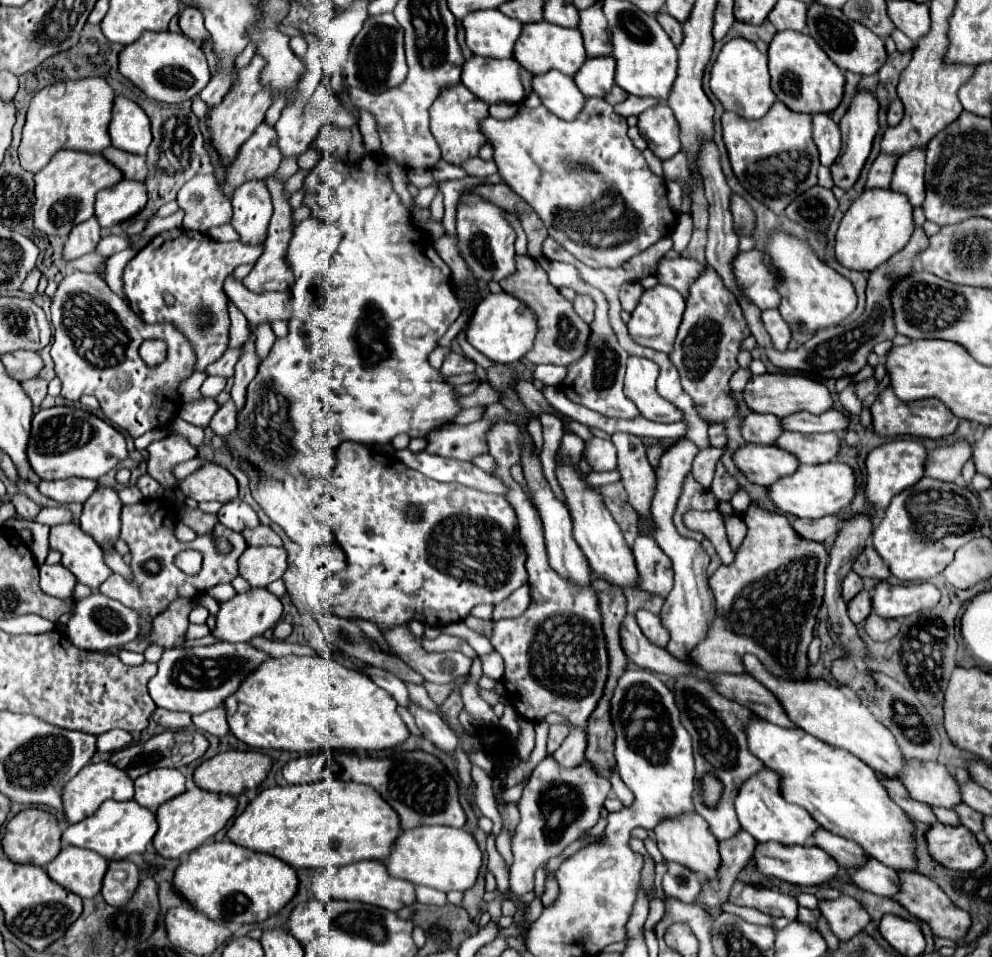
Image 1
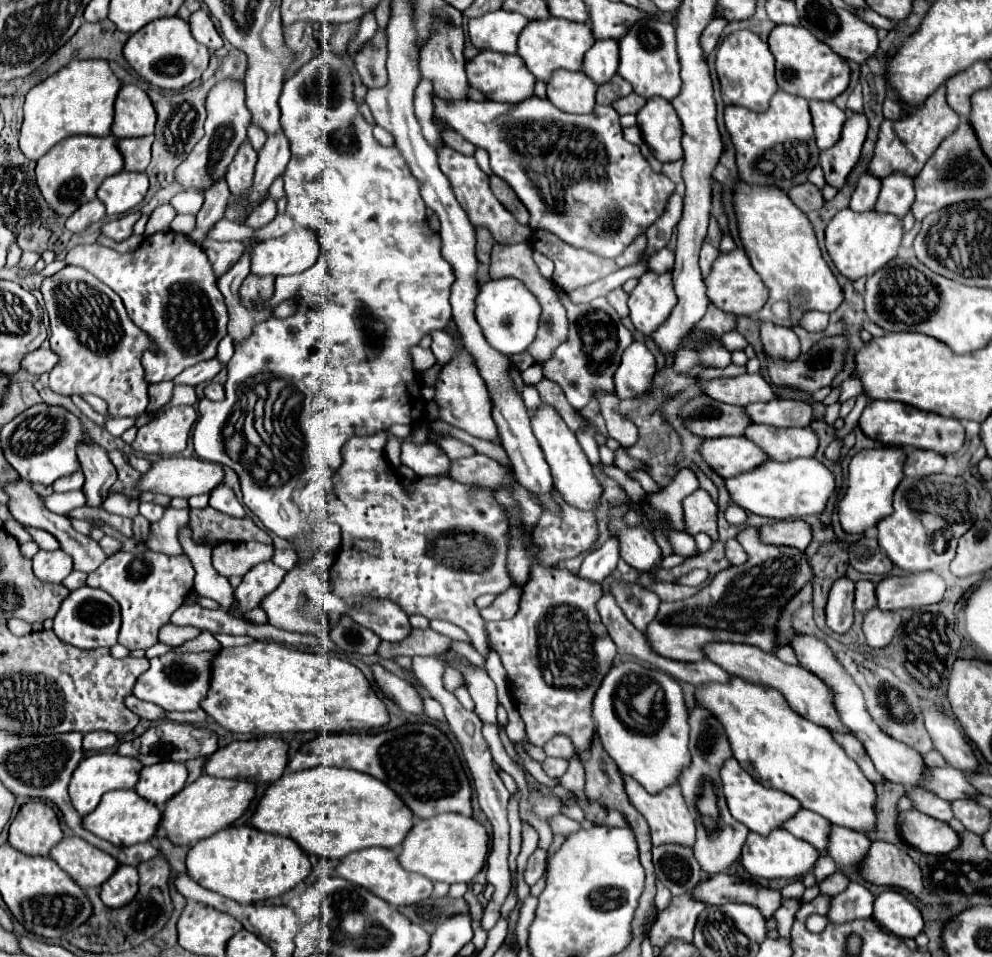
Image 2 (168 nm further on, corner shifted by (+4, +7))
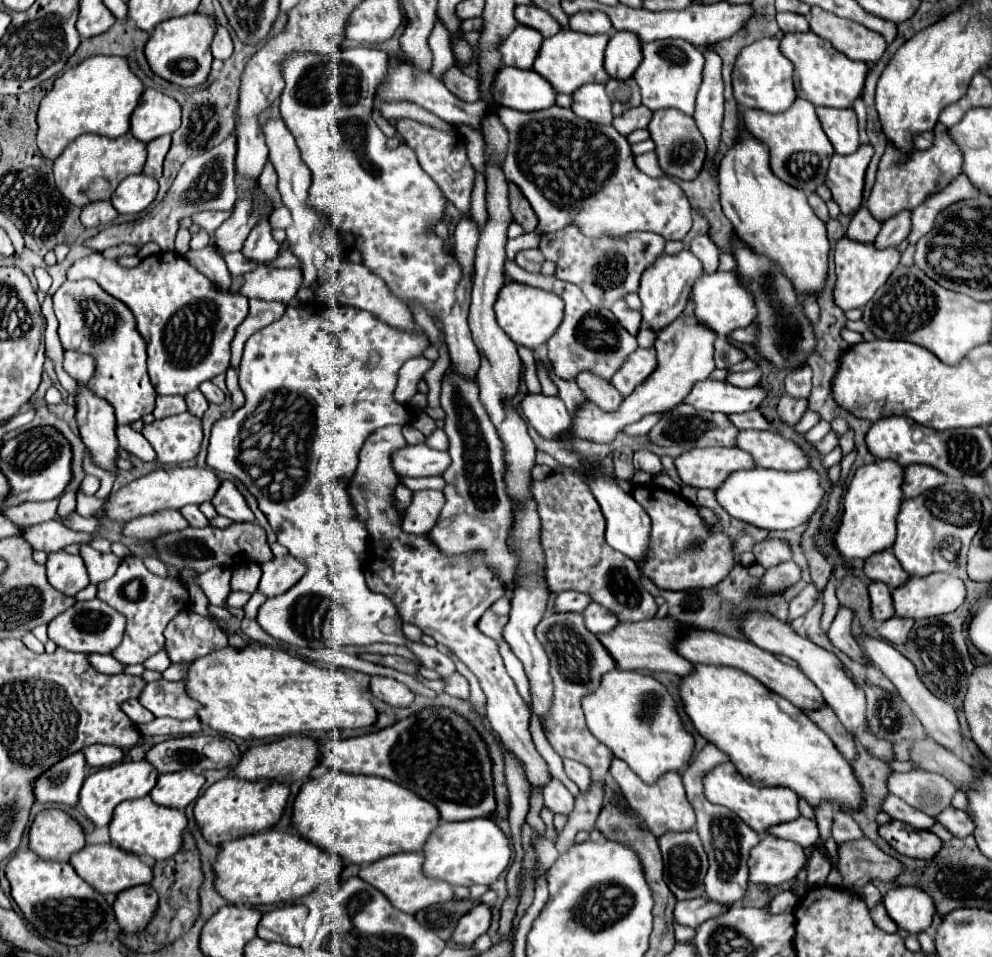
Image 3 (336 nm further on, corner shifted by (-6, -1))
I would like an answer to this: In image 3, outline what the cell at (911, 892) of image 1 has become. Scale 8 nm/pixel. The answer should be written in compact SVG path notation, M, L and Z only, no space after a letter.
M863 836L861 842L845 842L845 846L837 846L837 868L843 876L843 886L861 892L873 878L895 878L903 866Z

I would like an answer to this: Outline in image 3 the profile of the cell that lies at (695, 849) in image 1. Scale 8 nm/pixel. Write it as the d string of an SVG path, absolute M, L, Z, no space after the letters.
M613 758L611 766L609 766L609 774L621 788L623 798L627 800L627 806L645 820L645 824L655 832L655 838L663 836L667 830L691 830L695 826L695 814L693 814L691 804L687 802L683 782L677 772L669 772L669 774L661 776L657 782L647 784L623 760Z

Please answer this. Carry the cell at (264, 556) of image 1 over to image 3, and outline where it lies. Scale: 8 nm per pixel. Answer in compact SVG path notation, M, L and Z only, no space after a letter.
M255 562L249 564L241 564L233 568L233 576L231 576L231 590L241 590L241 592L255 592L257 584L261 578L261 568Z

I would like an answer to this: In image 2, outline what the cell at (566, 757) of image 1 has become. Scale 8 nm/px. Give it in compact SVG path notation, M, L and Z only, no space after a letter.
M545 758L543 760L543 770L549 778L561 778L567 772L569 762L563 762L563 758Z

